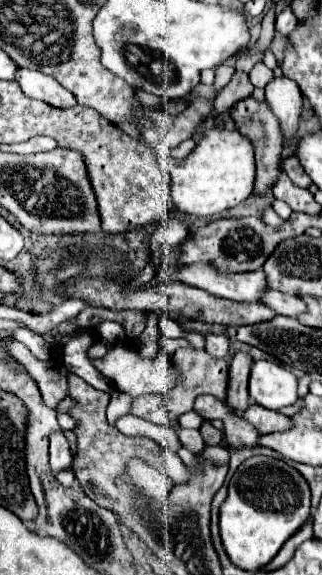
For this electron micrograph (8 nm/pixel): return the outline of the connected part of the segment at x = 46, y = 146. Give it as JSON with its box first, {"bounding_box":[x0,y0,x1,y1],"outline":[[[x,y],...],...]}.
{"bounding_box":[16,136,56,154],"outline":[[[36,136],[36,140],[28,140],[24,144],[16,144],[16,153],[22,152],[22,154],[30,154],[30,152],[46,152],[46,150],[52,150],[56,148],[56,140],[50,138],[50,136]]]}

